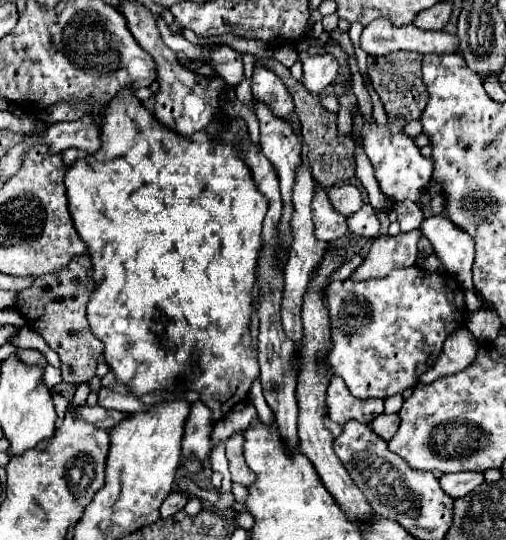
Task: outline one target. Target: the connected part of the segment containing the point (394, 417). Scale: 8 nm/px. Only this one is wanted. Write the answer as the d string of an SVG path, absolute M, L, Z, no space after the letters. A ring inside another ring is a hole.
M380 414L376 416L372 422L370 422L370 428L384 440L392 440L398 432L398 424L400 424L400 418L398 414Z

